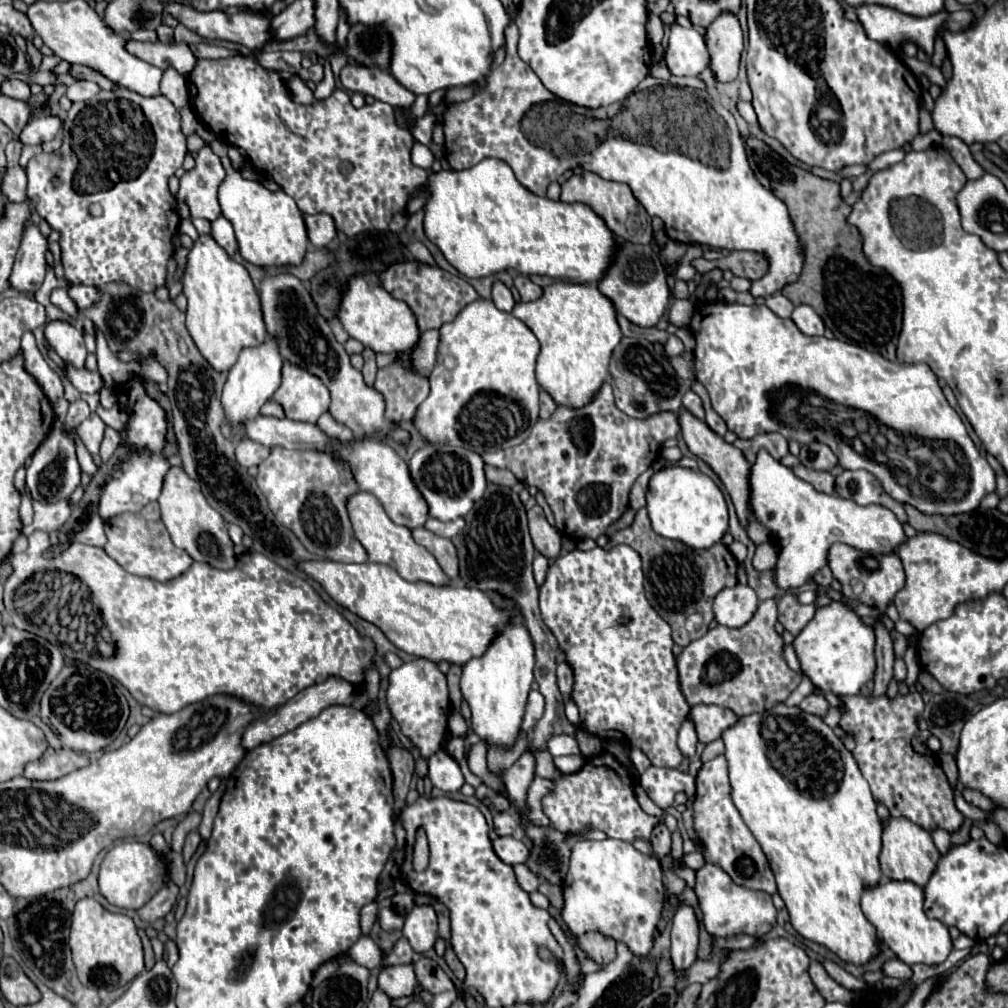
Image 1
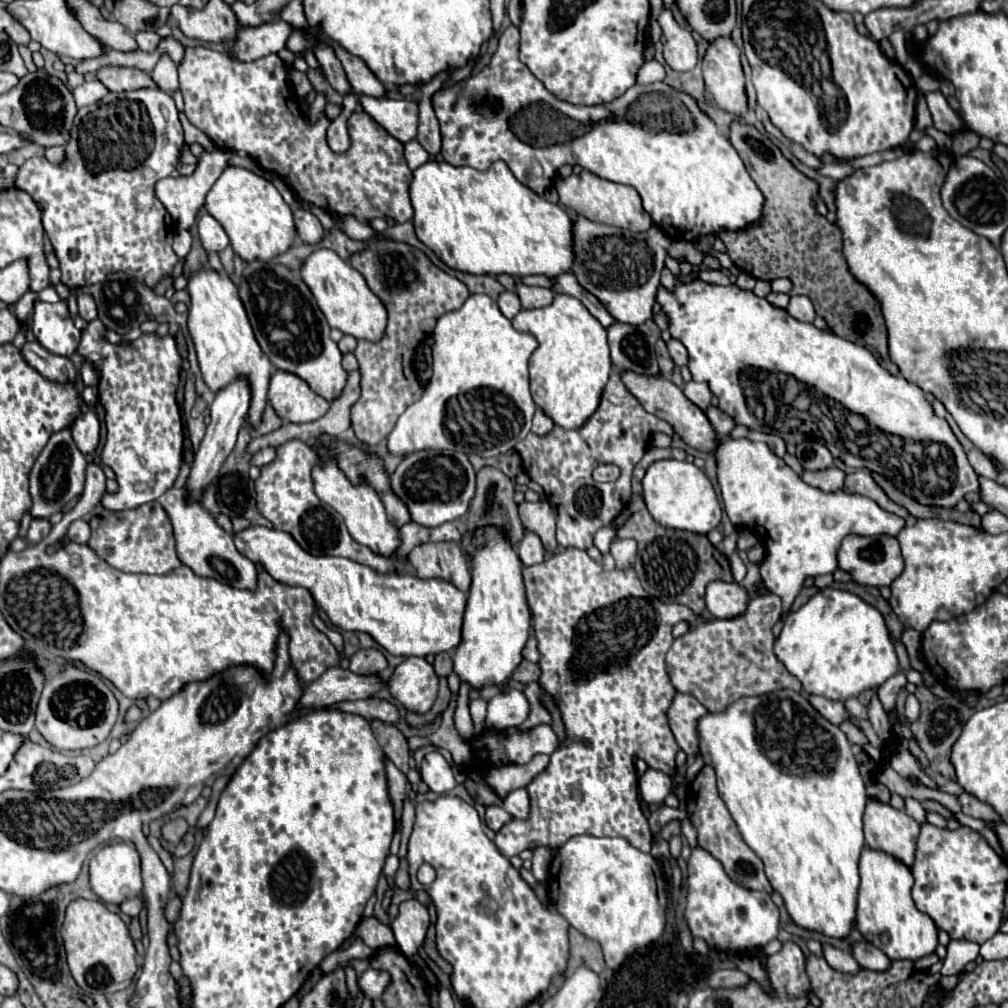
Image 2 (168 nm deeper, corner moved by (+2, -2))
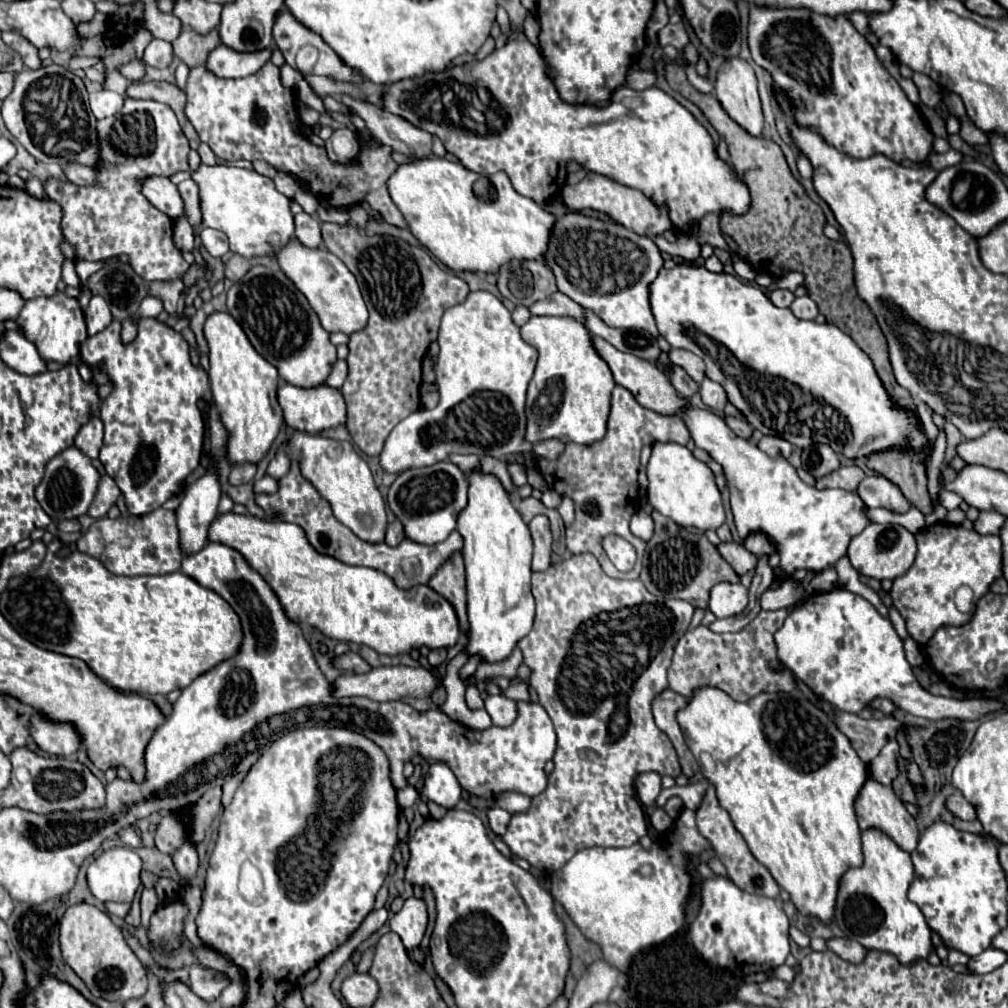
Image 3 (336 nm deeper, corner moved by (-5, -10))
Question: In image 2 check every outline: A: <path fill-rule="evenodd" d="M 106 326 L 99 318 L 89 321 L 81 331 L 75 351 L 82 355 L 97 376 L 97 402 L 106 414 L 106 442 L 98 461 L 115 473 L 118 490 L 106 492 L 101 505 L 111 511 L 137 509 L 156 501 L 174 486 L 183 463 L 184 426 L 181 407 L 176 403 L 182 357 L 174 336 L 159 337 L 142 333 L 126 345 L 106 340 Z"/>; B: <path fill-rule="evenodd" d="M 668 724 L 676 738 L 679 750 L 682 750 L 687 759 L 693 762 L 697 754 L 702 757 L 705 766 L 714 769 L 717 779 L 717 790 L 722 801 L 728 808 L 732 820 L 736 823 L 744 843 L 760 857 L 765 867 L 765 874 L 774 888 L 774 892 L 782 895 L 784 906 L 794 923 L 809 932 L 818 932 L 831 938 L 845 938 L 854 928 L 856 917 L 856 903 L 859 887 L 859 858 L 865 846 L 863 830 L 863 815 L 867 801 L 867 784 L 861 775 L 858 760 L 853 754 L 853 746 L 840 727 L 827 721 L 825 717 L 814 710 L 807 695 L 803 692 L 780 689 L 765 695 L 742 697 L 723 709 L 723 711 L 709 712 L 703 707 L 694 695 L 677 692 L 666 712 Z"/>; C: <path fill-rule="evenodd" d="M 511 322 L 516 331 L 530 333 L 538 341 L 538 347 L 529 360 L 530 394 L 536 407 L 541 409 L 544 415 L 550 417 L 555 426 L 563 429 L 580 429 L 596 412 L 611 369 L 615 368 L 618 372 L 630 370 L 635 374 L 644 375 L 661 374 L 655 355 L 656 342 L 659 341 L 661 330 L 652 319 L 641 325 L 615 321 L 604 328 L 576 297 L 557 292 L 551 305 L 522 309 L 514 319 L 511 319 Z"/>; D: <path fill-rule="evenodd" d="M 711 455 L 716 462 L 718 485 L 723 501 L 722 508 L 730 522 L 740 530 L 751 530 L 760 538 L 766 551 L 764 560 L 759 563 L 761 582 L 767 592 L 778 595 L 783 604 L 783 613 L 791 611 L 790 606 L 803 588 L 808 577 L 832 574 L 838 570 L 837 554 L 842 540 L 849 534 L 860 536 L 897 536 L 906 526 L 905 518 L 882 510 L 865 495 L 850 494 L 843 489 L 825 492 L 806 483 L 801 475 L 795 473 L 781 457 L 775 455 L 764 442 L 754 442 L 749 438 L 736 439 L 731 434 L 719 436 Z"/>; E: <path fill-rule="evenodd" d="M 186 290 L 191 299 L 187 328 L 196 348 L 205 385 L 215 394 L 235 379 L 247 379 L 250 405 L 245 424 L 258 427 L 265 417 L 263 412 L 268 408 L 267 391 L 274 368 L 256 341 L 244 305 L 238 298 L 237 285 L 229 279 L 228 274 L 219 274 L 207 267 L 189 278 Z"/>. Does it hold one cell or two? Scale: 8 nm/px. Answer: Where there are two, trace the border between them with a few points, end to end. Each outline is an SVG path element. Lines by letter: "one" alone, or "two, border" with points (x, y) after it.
A: one
B: two, border (709, 712), (706, 712), (695, 723), (699, 753)
C: two, border (606, 328), (606, 341), (613, 367)
D: one
E: one

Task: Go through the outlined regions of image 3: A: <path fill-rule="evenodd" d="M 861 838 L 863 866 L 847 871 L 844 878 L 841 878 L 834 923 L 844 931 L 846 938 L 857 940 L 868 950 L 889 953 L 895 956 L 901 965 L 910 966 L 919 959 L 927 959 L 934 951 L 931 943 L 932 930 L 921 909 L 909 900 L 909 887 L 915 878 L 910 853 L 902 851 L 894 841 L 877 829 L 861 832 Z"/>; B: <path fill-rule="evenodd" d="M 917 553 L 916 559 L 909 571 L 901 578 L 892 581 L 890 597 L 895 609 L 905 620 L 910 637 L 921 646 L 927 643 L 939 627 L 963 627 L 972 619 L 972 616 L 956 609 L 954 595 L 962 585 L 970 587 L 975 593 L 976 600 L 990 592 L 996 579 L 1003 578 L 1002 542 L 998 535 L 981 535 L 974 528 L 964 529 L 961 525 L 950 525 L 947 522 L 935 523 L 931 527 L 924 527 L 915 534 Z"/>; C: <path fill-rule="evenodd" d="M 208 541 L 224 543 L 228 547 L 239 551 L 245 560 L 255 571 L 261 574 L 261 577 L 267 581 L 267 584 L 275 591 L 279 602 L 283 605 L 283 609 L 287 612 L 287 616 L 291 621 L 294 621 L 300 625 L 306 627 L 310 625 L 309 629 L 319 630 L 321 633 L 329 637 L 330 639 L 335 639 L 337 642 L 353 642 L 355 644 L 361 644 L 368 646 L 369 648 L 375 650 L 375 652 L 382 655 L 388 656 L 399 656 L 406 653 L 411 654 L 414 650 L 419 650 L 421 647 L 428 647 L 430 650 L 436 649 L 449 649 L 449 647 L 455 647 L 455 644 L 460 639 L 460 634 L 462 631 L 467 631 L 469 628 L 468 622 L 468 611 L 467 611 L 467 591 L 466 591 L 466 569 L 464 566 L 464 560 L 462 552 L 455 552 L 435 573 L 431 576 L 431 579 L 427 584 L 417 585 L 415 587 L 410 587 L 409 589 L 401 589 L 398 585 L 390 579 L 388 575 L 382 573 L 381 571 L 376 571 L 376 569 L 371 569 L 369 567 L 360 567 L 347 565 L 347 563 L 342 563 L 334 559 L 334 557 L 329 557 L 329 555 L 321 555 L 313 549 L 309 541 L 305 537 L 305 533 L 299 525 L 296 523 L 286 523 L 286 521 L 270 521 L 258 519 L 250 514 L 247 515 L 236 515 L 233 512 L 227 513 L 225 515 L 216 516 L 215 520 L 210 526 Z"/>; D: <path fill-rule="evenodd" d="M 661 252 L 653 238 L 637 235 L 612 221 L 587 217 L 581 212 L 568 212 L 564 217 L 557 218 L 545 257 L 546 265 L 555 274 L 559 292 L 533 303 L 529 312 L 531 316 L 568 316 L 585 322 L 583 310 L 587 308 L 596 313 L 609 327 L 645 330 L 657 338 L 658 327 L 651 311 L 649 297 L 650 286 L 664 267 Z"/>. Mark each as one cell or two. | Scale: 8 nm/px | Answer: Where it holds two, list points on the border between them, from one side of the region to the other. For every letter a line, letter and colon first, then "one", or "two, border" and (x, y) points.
A: one
B: one
C: two, border (425, 584), (438, 592), (453, 607), (459, 627), (463, 630)
D: two, border (559, 292), (563, 292), (584, 307)

